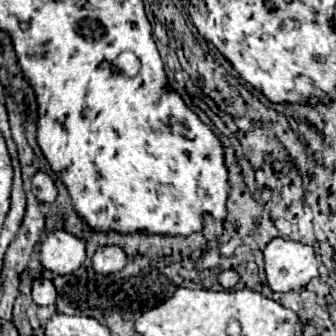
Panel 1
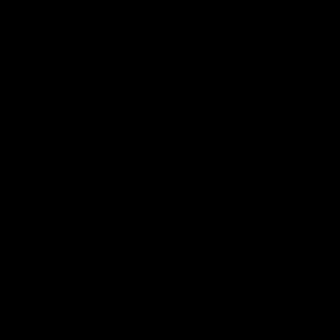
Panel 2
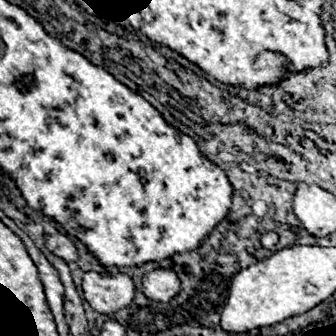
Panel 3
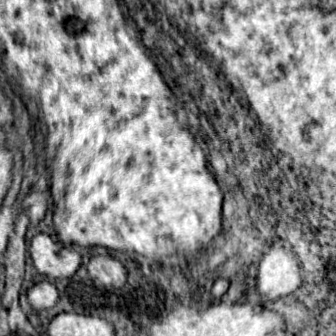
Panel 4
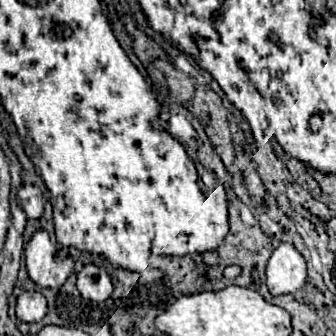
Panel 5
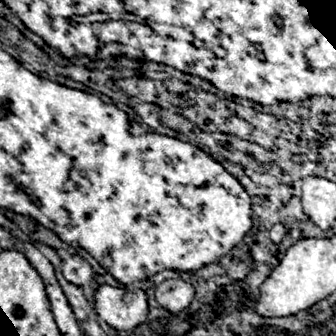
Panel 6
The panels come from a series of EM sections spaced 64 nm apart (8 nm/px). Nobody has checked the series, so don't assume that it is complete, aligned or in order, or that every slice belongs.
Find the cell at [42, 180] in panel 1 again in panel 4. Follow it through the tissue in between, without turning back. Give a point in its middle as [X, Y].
[35, 204]

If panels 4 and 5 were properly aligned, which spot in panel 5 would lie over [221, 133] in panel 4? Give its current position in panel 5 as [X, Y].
[213, 136]

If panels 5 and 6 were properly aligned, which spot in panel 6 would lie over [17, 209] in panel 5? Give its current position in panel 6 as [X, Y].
[69, 280]

